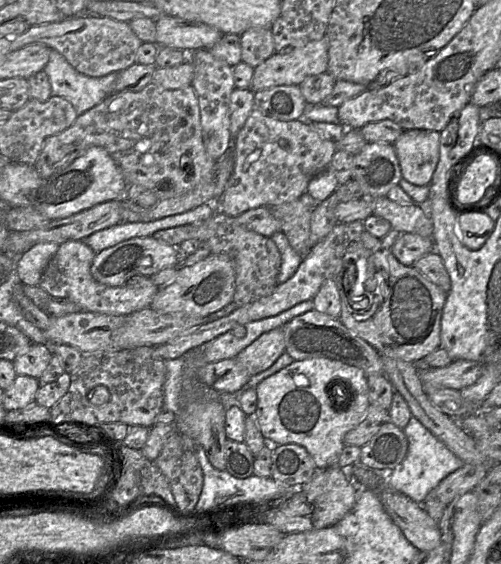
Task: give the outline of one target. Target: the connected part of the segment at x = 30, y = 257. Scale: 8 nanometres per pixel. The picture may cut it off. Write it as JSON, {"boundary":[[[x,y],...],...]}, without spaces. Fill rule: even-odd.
{"boundary":[[[54,242],[38,243],[16,257],[16,273],[23,285],[37,286],[42,274],[57,252],[59,245]]]}

